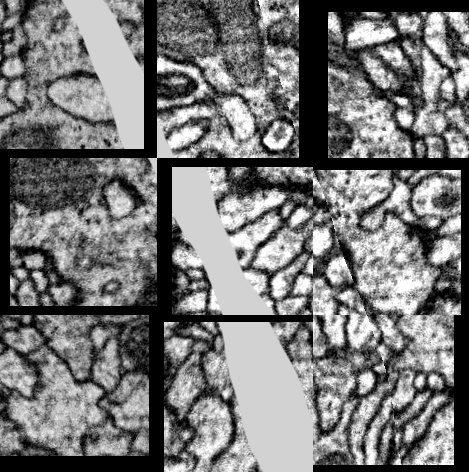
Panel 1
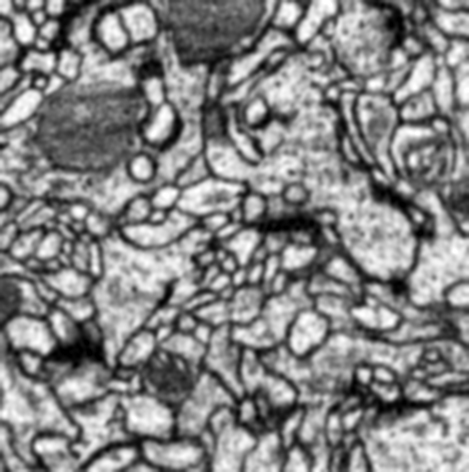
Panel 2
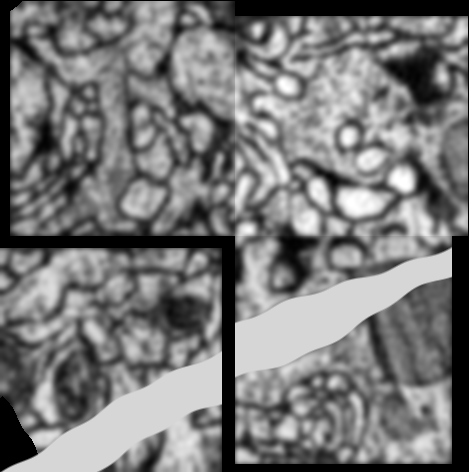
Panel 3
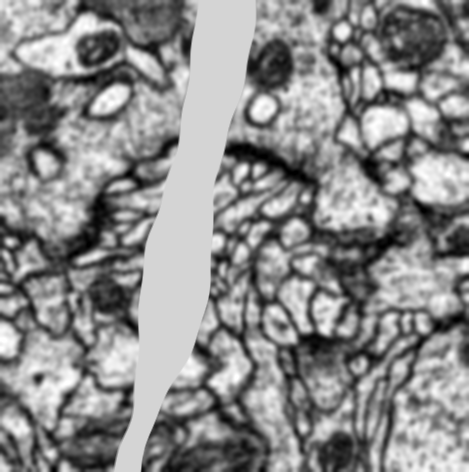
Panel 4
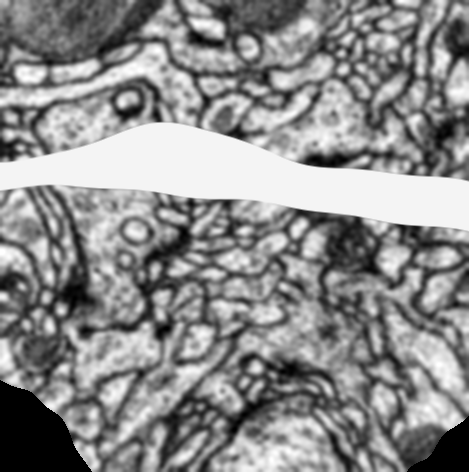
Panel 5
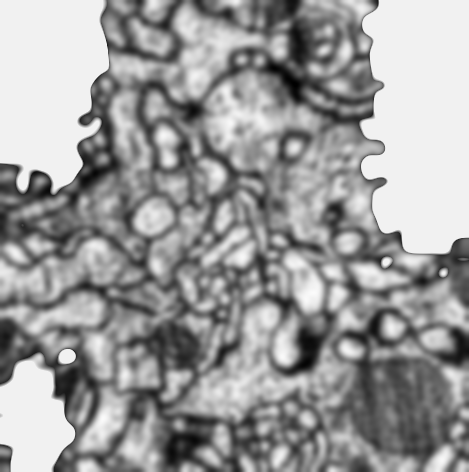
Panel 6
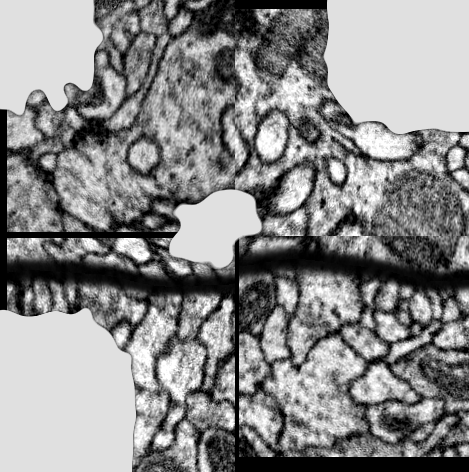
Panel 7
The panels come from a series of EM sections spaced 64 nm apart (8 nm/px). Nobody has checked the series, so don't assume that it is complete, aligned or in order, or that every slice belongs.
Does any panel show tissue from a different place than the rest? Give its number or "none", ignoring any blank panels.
none

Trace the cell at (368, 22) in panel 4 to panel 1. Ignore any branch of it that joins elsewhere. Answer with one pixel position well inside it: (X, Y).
(447, 87)

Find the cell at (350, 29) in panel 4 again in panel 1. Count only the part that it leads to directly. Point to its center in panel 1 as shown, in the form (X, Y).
(399, 99)

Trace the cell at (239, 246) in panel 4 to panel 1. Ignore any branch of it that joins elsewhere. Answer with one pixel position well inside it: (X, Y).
(303, 285)

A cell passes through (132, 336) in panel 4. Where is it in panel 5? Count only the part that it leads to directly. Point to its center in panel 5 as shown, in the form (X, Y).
(394, 255)

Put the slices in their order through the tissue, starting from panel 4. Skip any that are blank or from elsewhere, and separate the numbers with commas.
4, 1, 7, 3, 6, 2, 5

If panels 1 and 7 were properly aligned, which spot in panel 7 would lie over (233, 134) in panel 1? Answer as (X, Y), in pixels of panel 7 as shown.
(280, 150)

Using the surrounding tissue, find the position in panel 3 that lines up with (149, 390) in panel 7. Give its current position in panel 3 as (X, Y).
(55, 290)

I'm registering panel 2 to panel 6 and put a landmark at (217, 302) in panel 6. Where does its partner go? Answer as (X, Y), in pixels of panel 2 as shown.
(203, 317)

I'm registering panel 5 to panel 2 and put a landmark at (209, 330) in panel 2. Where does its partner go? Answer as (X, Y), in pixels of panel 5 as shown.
(284, 250)

